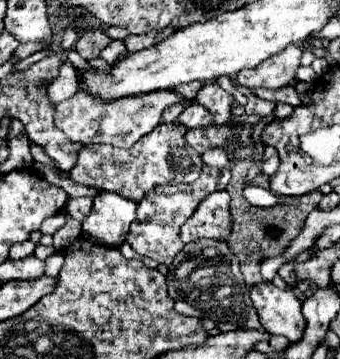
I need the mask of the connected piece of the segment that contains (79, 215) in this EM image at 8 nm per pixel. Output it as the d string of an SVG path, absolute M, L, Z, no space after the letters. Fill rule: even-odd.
M87 197L69 199L69 215L77 221L83 221L91 211L91 203L93 203L93 199L87 199Z

